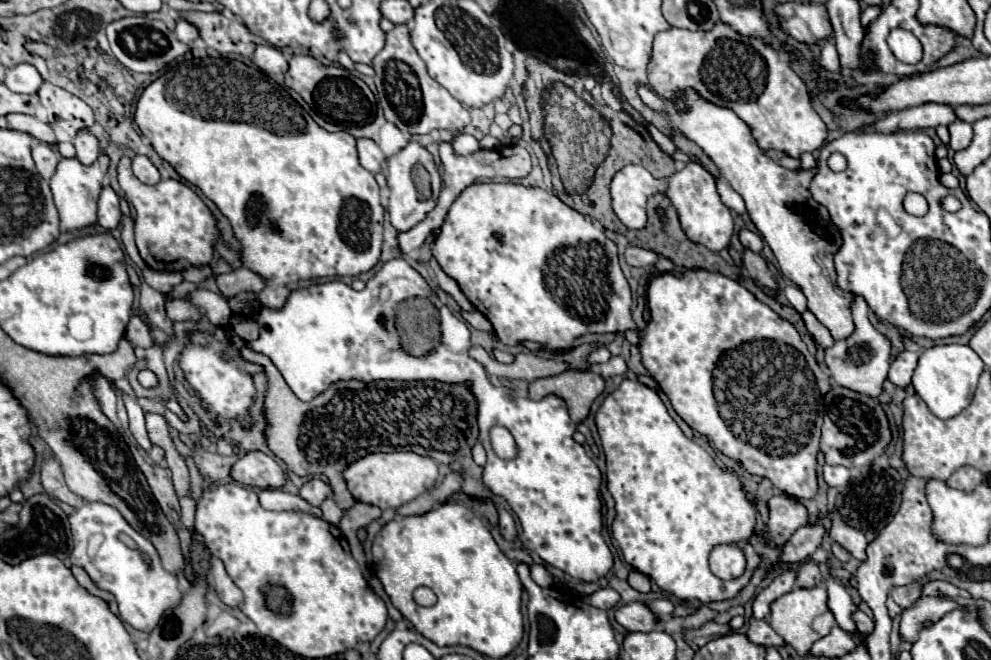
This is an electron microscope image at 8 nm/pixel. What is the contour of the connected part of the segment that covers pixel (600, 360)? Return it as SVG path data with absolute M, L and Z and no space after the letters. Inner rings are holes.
M598 346L598 348L594 348L594 350L588 354L588 364L590 364L590 368L596 366L596 364L604 364L604 362L610 360L610 356L612 356L612 354L608 352L606 346Z

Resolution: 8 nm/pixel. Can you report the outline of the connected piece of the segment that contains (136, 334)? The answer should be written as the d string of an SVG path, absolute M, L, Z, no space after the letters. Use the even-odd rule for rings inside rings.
M132 316L132 318L130 318L124 338L126 338L126 340L136 340L138 346L152 346L152 342L154 342L154 338L152 338L150 332L148 332L148 326L146 326L144 320L138 318L138 316Z

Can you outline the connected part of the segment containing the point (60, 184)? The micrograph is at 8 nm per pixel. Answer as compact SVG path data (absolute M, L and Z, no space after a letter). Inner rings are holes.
M100 156L92 166L80 164L76 158L62 158L58 164L56 174L50 178L50 188L54 194L56 208L60 212L60 230L80 230L96 222L96 202L102 190L102 176L108 172L108 156Z

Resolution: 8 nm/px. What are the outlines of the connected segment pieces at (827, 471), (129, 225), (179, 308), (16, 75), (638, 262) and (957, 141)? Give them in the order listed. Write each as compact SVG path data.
M824 466L824 480L828 486L846 486L850 480L850 470L844 466Z
M122 216L122 242L124 242L124 248L126 248L128 256L132 258L132 262L138 268L144 270L148 264L138 254L138 248L136 248L136 242L134 242L134 220L130 216Z
M170 298L166 300L166 316L170 320L200 320L200 310L186 300Z
M18 64L10 70L6 70L6 80L4 84L18 94L34 94L38 92L38 88L42 86L42 76L38 74L38 70L30 64Z
M628 246L624 250L624 258L630 266L650 266L658 260L658 254L654 254L652 250L638 248L638 246Z
M962 120L952 122L948 126L948 132L950 132L950 144L948 146L952 150L964 150L972 140L972 126L968 122L962 122Z

